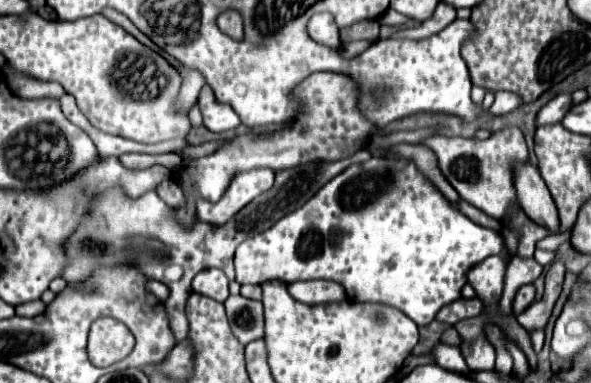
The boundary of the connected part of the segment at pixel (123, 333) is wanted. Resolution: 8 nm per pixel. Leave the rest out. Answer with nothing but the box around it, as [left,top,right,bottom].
[88,318,134,366]

